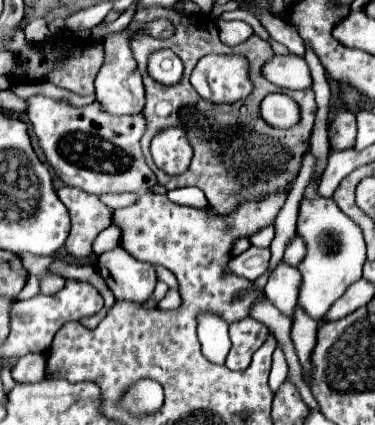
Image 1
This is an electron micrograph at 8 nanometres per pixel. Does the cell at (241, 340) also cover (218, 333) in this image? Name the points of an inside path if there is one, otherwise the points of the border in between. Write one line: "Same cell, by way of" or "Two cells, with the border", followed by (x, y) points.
Two cells, with the border (225, 364), (225, 358), (228, 356), (229, 350), (231, 349), (229, 324)

